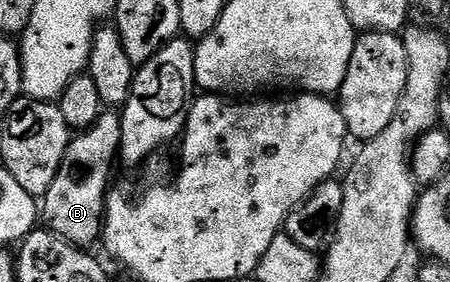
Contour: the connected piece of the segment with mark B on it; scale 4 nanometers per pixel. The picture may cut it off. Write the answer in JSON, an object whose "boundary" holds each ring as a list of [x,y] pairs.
{"boundary":[[[106,110],[92,126],[81,129],[71,135],[68,150],[64,150],[64,162],[60,162],[57,178],[48,186],[46,195],[40,204],[40,216],[47,220],[49,231],[55,232],[69,244],[77,248],[89,249],[89,244],[98,244],[104,217],[106,198],[110,184],[110,171],[114,160],[120,156],[120,138],[122,137],[122,117],[117,111]]]}

